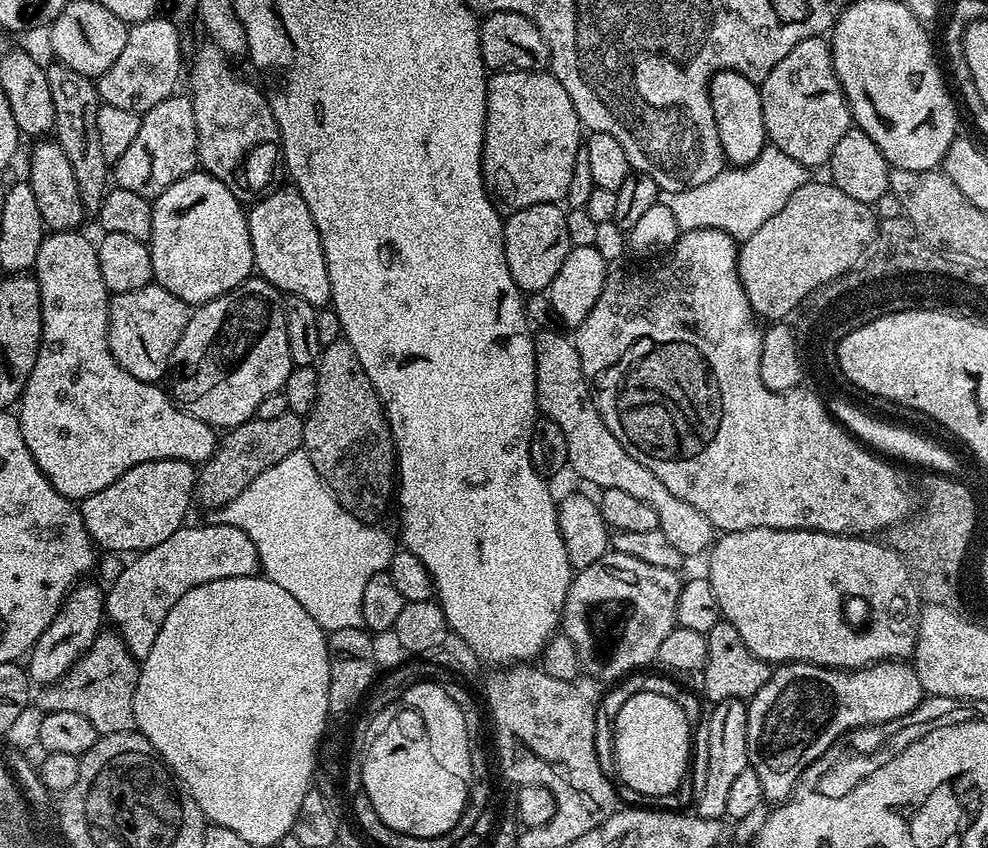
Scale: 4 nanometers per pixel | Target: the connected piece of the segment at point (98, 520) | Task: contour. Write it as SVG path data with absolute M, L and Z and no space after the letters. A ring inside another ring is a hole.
M163 457L156 460L146 460L142 461L140 464L135 464L132 467L128 467L124 472L120 474L119 477L114 482L110 482L108 486L98 490L90 494L89 496L83 497L79 501L78 507L80 510L80 517L82 518L82 522L86 526L86 530L88 531L88 535L92 537L93 541L101 549L109 548L112 552L132 552L128 554L139 554L144 551L146 548L153 548L154 546L158 546L158 542L162 542L166 538L170 536L170 534L174 534L178 529L185 523L184 515L188 512L188 503L193 503L194 500L194 468L191 463L187 460L175 460L170 457Z

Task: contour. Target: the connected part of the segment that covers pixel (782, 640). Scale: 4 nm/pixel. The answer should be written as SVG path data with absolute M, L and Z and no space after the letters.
M738 528L735 530L725 531L723 534L715 537L714 543L711 545L708 556L708 572L706 571L706 578L710 582L710 586L714 590L714 598L716 599L716 606L719 615L723 619L730 621L734 626L734 630L738 630L738 638L742 640L750 650L750 654L754 654L757 660L767 662L769 665L775 666L778 664L787 664L794 660L804 660L807 664L821 664L827 668L846 668L851 669L853 666L864 666L869 662L876 661L891 661L893 658L908 658L912 655L912 646L916 642L916 629L914 627L913 613L908 613L908 597L910 591L908 588L908 567L905 564L904 557L900 556L895 549L887 543L879 544L876 538L865 538L860 534L841 534L839 532L818 532L815 528Z

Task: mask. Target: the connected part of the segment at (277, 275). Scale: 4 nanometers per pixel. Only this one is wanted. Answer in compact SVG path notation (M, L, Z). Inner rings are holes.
M295 187L276 188L265 191L251 209L247 209L248 234L252 247L252 263L255 271L269 282L277 282L281 293L289 292L305 305L324 306L332 299L330 278L326 274L326 258L310 218L310 210Z

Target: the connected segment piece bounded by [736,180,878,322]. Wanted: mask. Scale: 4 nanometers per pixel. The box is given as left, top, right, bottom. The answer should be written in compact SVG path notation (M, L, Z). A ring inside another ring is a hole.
M801 181L791 190L789 197L774 215L766 218L752 234L739 245L736 268L740 271L740 281L746 290L753 313L768 322L780 322L792 311L801 307L804 297L809 293L808 287L815 279L831 275L836 269L844 268L851 259L855 259L860 245L867 242L871 232L877 229L878 218L875 217L867 201L854 198L845 190L829 181Z

